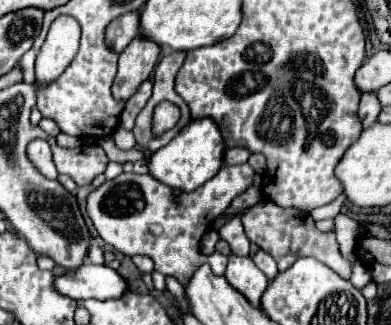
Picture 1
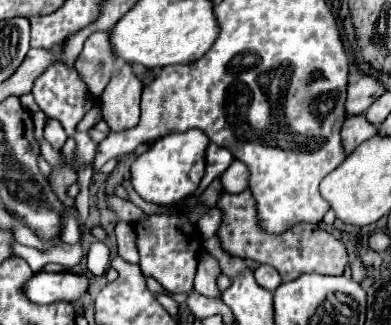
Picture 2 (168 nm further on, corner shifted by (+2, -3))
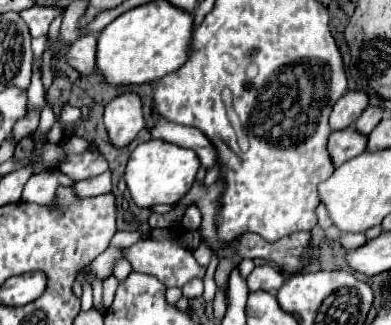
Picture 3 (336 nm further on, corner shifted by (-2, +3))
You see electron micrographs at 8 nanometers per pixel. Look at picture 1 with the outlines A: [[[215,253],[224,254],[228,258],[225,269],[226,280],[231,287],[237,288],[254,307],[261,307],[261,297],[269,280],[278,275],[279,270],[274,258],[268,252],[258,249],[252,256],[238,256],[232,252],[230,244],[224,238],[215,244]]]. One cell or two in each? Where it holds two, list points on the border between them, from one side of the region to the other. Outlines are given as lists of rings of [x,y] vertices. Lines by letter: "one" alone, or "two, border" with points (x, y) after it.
A: two, border (253, 258), (255, 265), (269, 279)

